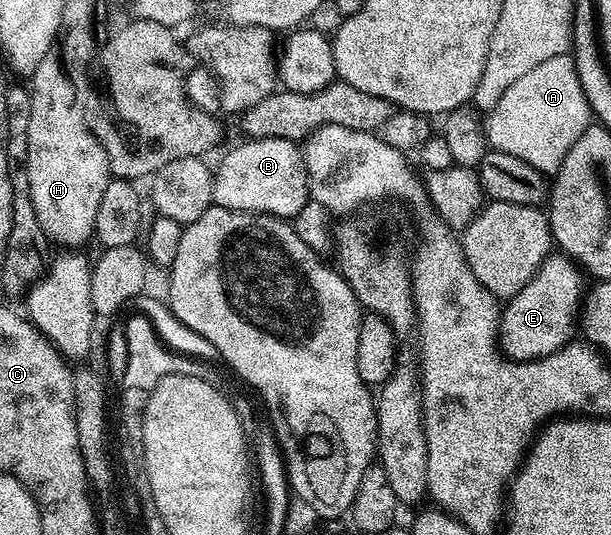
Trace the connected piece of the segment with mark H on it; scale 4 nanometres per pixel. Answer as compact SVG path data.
M61 109L61 121L49 115L51 111L35 113L33 125L25 125L27 135L27 188L25 194L31 202L35 223L40 232L48 235L55 243L60 243L63 249L79 249L83 242L92 238L94 217L99 199L108 180L112 178L111 163L107 153L102 148L97 135L88 127L88 123L80 118L79 111Z

